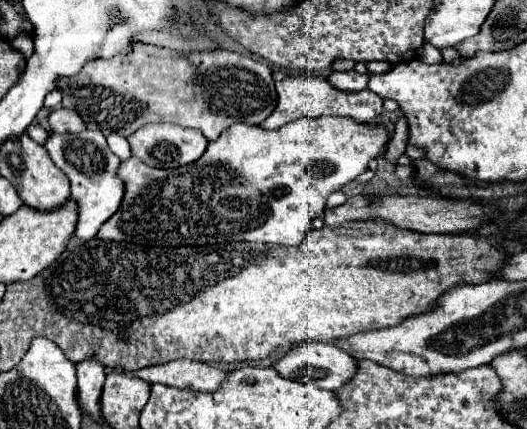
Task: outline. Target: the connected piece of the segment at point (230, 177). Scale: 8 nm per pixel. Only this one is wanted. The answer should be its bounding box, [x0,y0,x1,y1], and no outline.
[97,116,389,246]

